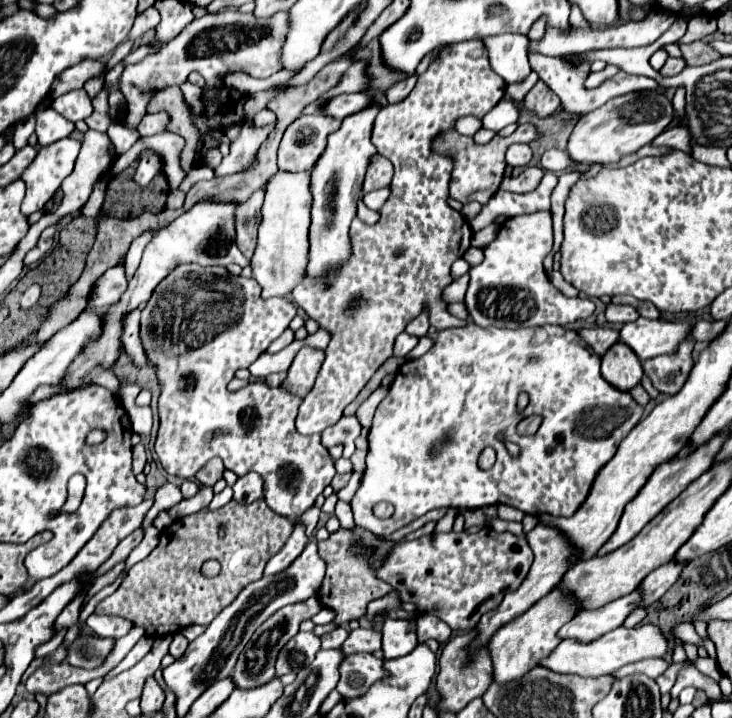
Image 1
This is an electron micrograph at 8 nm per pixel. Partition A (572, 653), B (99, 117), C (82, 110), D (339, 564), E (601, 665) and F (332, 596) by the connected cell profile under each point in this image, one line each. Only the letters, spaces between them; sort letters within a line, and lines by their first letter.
A E
B
C
D F

